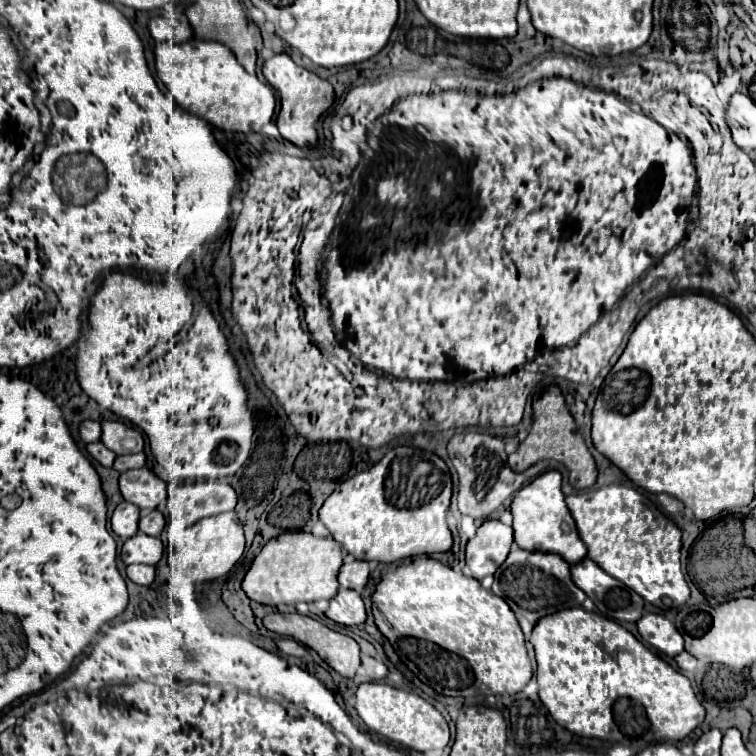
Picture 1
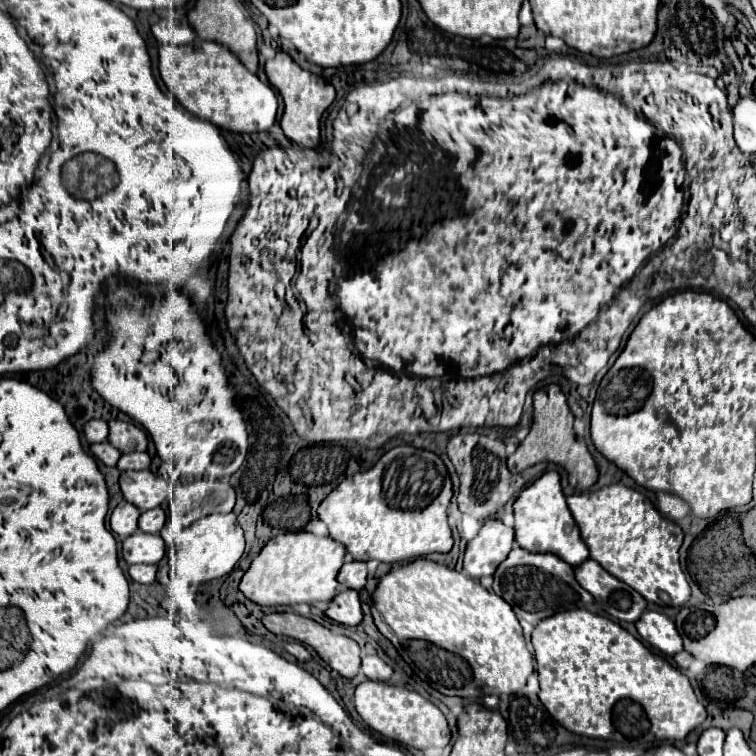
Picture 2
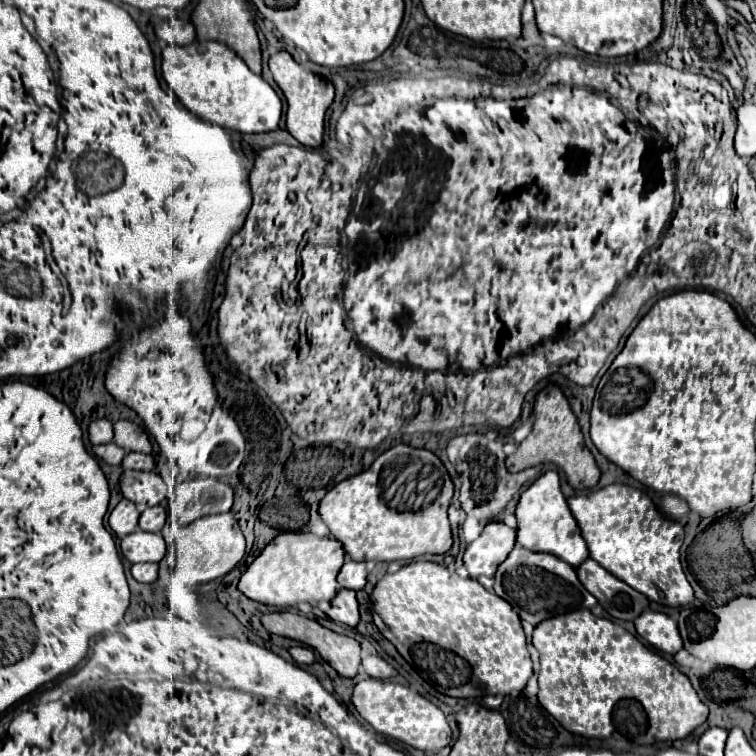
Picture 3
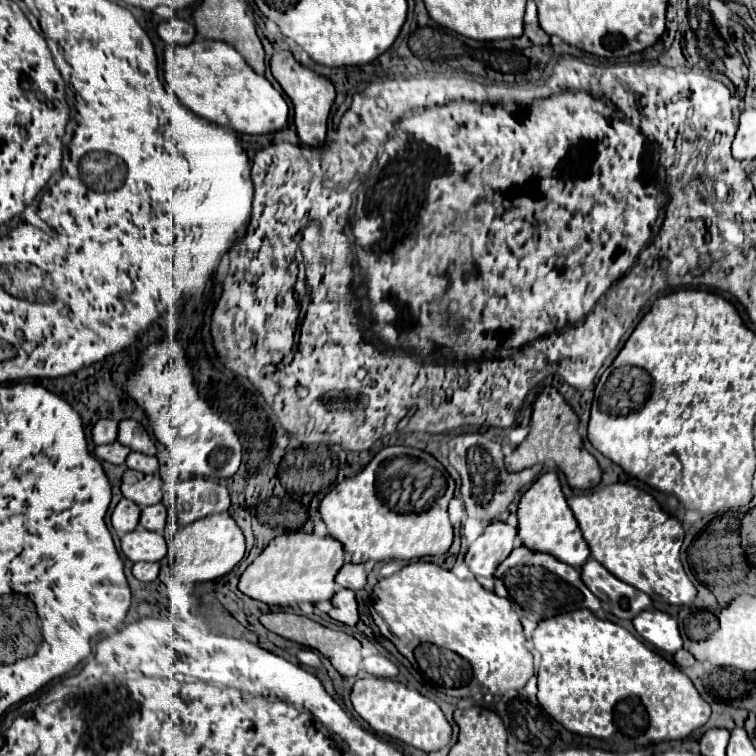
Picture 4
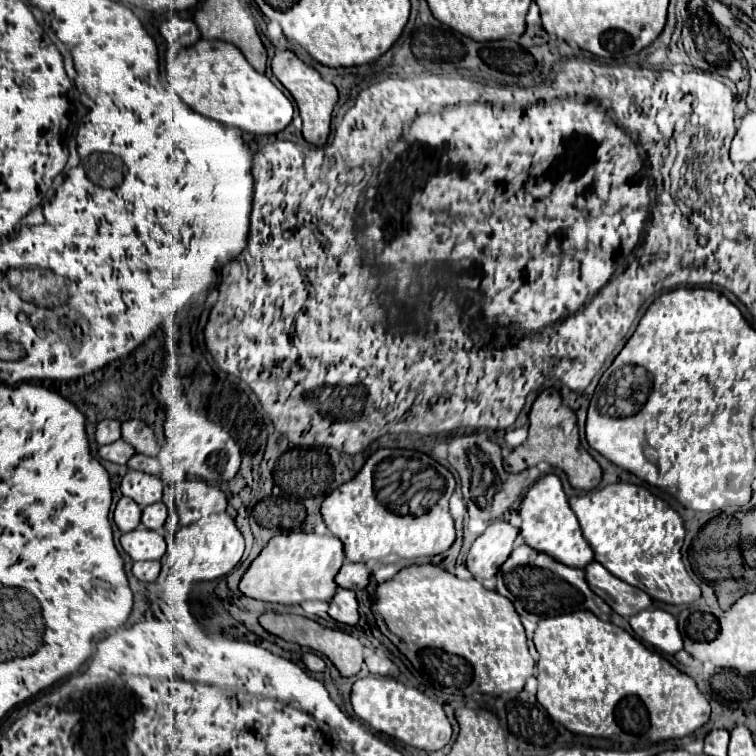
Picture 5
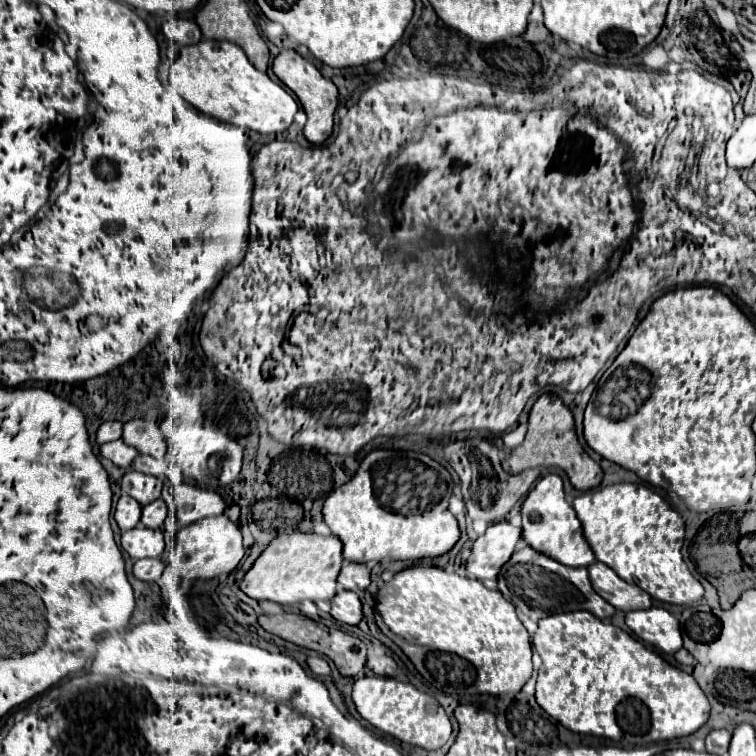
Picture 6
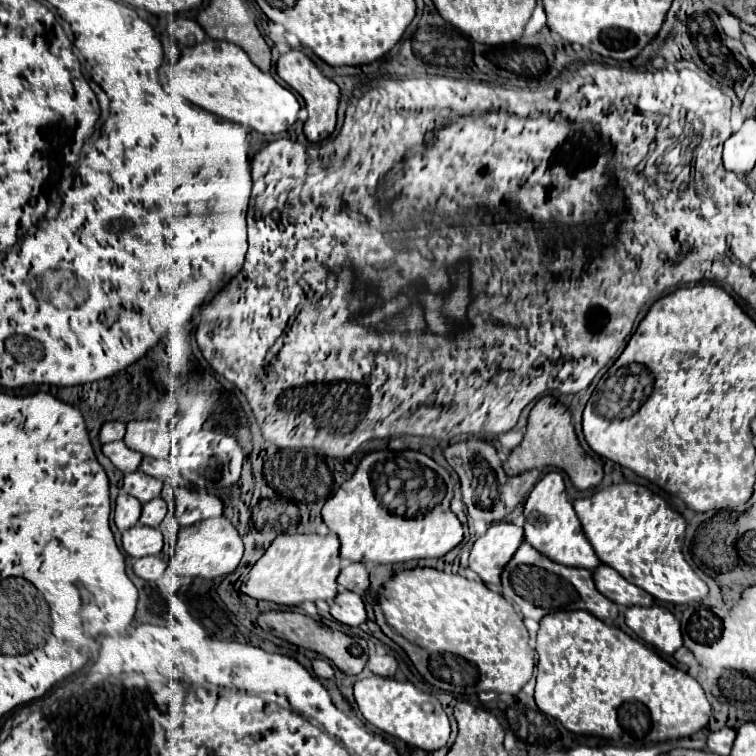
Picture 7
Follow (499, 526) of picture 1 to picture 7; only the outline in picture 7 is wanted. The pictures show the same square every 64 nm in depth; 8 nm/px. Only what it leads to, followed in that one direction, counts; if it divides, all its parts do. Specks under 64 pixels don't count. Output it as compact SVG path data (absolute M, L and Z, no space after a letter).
M498 522L480 536L470 552L470 570L474 570L484 582L500 584L500 574L510 562L518 546L524 542L524 530L510 524Z

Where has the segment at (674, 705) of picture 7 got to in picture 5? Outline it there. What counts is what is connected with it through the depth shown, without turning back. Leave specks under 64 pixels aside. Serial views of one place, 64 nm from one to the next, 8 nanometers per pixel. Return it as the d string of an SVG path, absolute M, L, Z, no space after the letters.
M588 610L560 614L540 620L534 632L538 650L537 700L566 730L584 736L600 736L622 744L622 748L644 748L658 740L682 738L704 726L710 718L710 704L698 690L692 676L674 668L660 654L646 648L640 640L614 626L602 622Z

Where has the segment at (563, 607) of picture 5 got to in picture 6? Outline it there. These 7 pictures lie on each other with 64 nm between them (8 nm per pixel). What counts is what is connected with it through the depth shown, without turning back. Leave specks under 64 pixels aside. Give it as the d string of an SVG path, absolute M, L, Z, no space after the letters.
M528 544L518 548L512 558L502 566L498 574L498 590L506 600L510 600L522 614L526 614L530 620L538 622L540 618L548 614L558 614L558 612L574 612L574 610L588 610L600 620L610 620L616 612L612 604L608 604L602 596L598 596L592 590L588 570L586 568L570 568L564 566Z

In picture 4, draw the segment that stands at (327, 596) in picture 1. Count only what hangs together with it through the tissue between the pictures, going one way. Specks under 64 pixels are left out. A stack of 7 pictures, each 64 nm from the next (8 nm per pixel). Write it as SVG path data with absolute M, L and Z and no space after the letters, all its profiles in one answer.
M290 532L276 536L262 554L244 570L238 582L238 590L254 600L290 606L300 602L330 600L338 590L334 576L344 564L344 548L332 536L316 536L304 532Z

